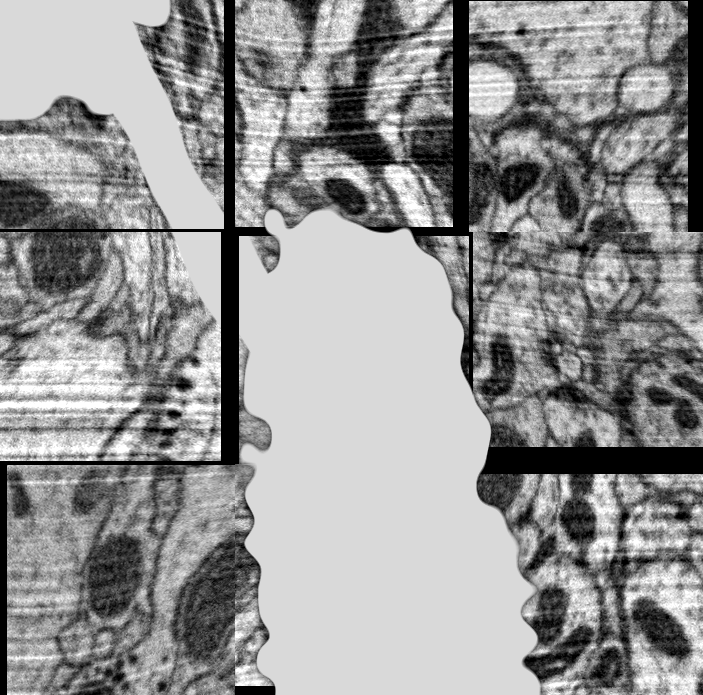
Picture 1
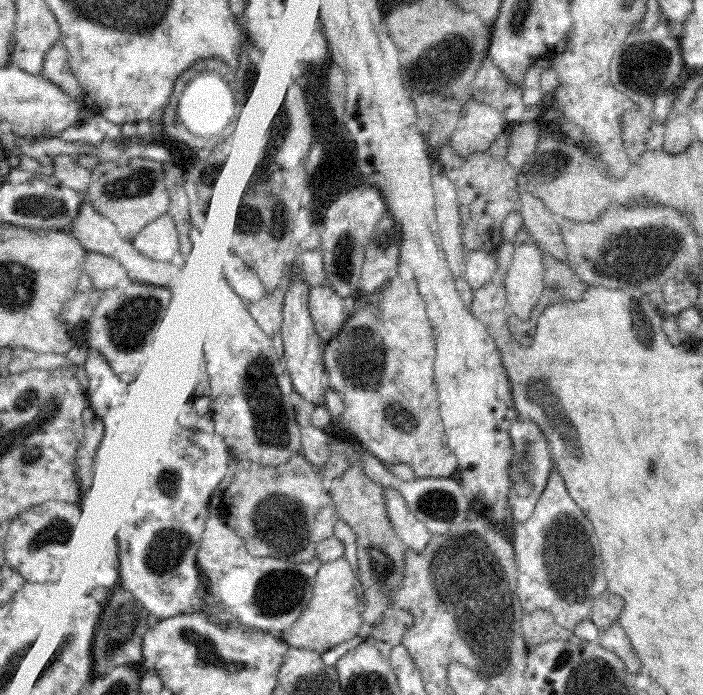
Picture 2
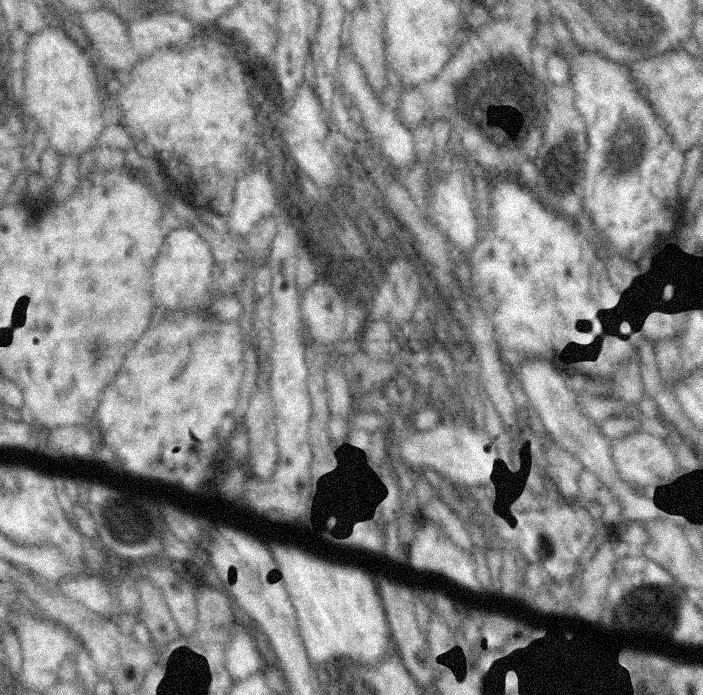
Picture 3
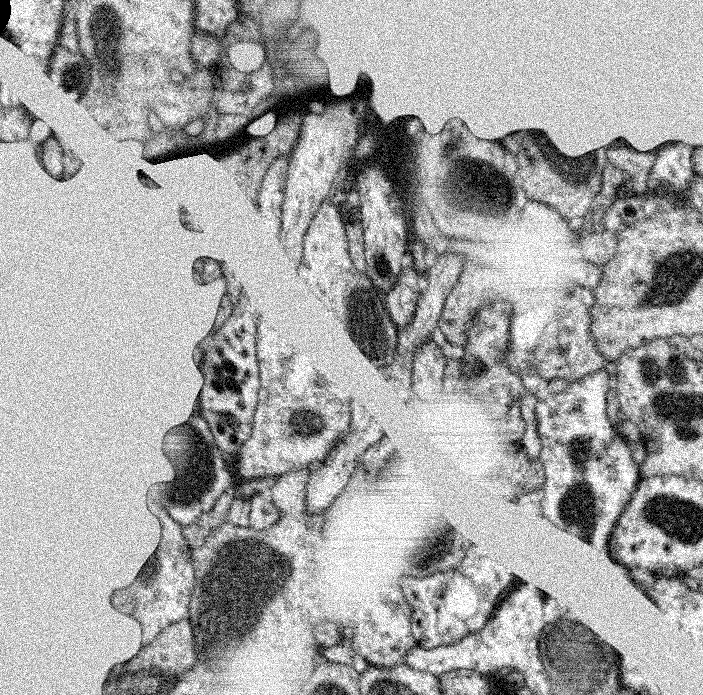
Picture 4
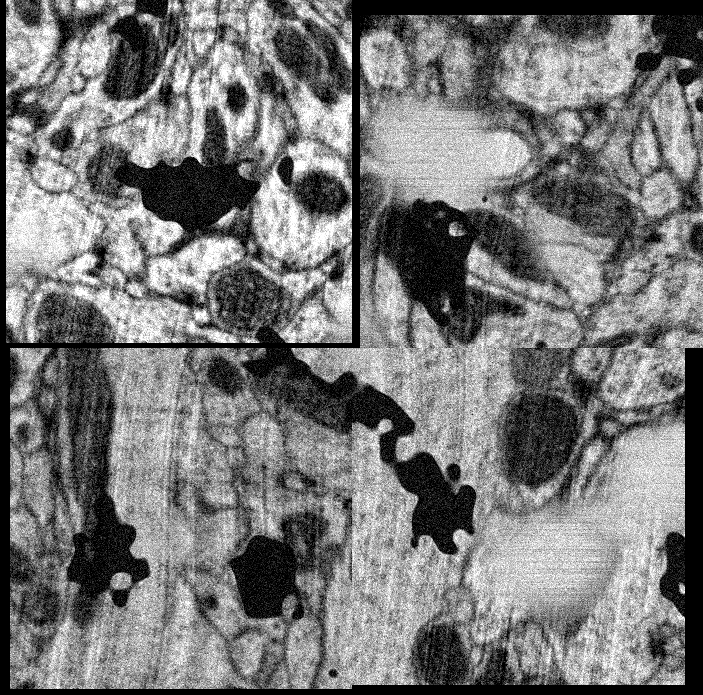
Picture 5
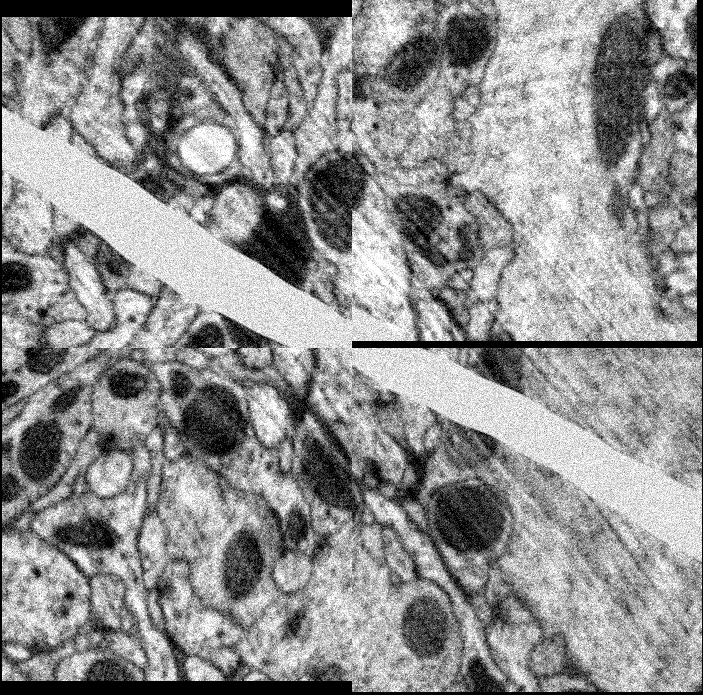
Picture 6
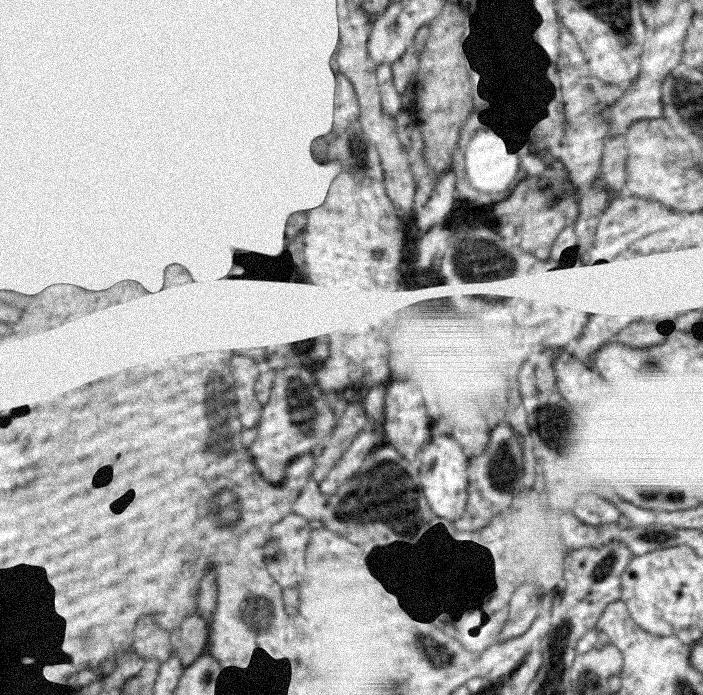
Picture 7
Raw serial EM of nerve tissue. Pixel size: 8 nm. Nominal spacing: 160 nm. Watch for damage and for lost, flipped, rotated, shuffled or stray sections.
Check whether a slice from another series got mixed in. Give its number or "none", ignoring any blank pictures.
3

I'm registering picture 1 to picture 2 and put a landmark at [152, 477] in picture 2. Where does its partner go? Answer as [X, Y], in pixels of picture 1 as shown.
[609, 427]

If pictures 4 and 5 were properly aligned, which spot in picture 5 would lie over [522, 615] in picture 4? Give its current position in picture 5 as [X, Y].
[199, 241]

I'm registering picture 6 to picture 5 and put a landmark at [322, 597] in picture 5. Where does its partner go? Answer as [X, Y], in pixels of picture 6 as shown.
[416, 248]

